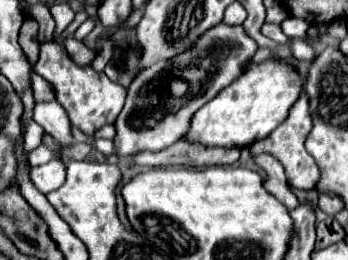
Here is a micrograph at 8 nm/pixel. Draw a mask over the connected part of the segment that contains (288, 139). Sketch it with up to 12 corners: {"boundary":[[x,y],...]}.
{"boundary":[[308,95],[250,155],[276,157],[294,189],[310,191],[320,169],[306,153],[312,131]]}

